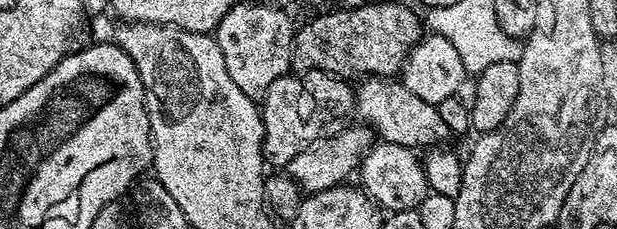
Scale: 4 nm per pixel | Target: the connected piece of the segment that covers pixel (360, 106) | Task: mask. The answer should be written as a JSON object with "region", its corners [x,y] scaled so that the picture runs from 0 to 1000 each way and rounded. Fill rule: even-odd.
{"region":[[[592,336],[583,358],[575,380],[575,502],[587,541],[603,559],[613,611],[671,651],[702,651],[713,629],[708,624],[713,607],[729,603],[729,563],[718,511],[712,511],[708,454],[673,424],[642,341]]]}

